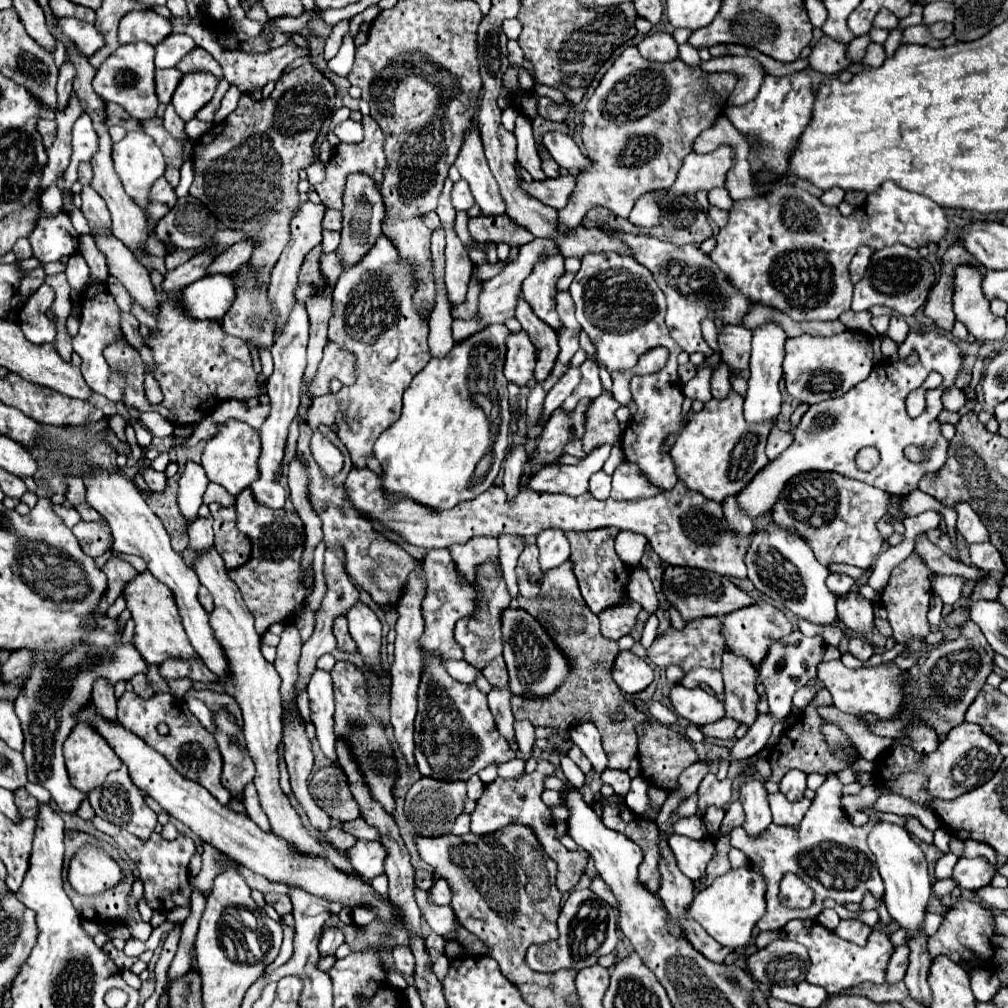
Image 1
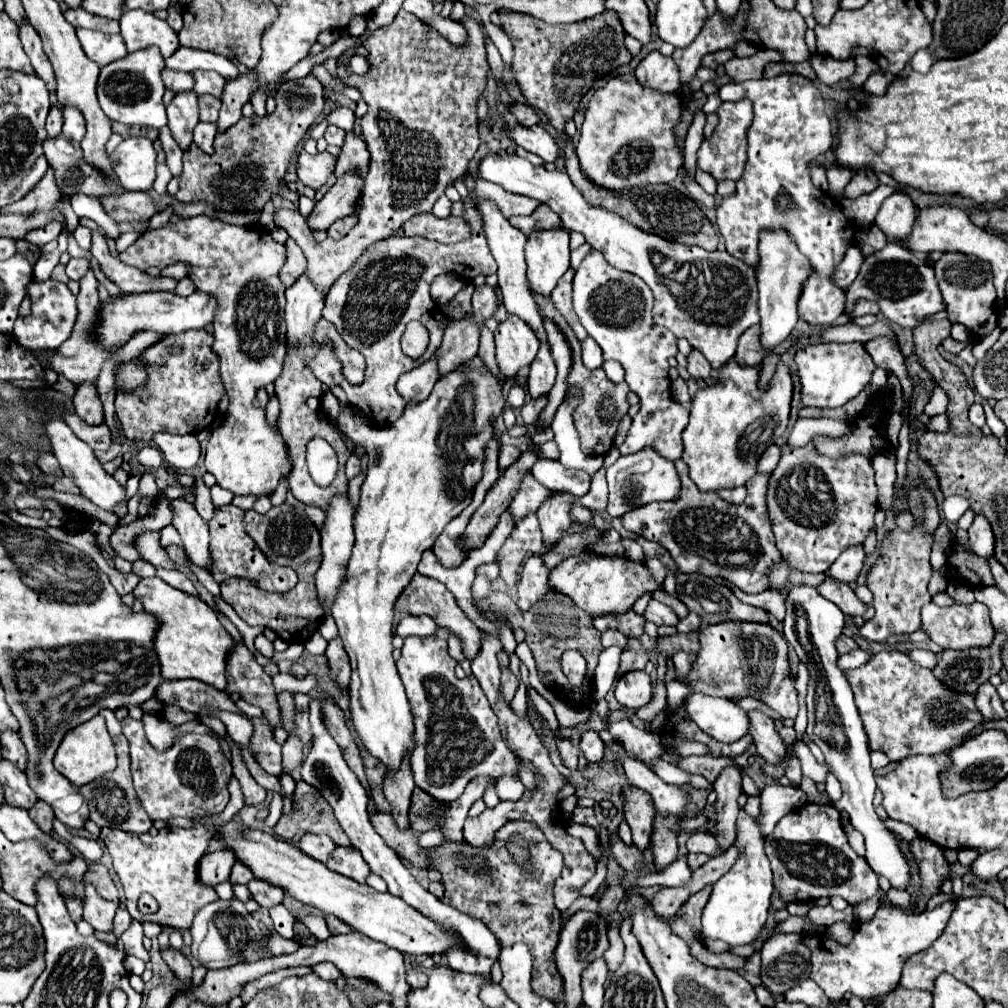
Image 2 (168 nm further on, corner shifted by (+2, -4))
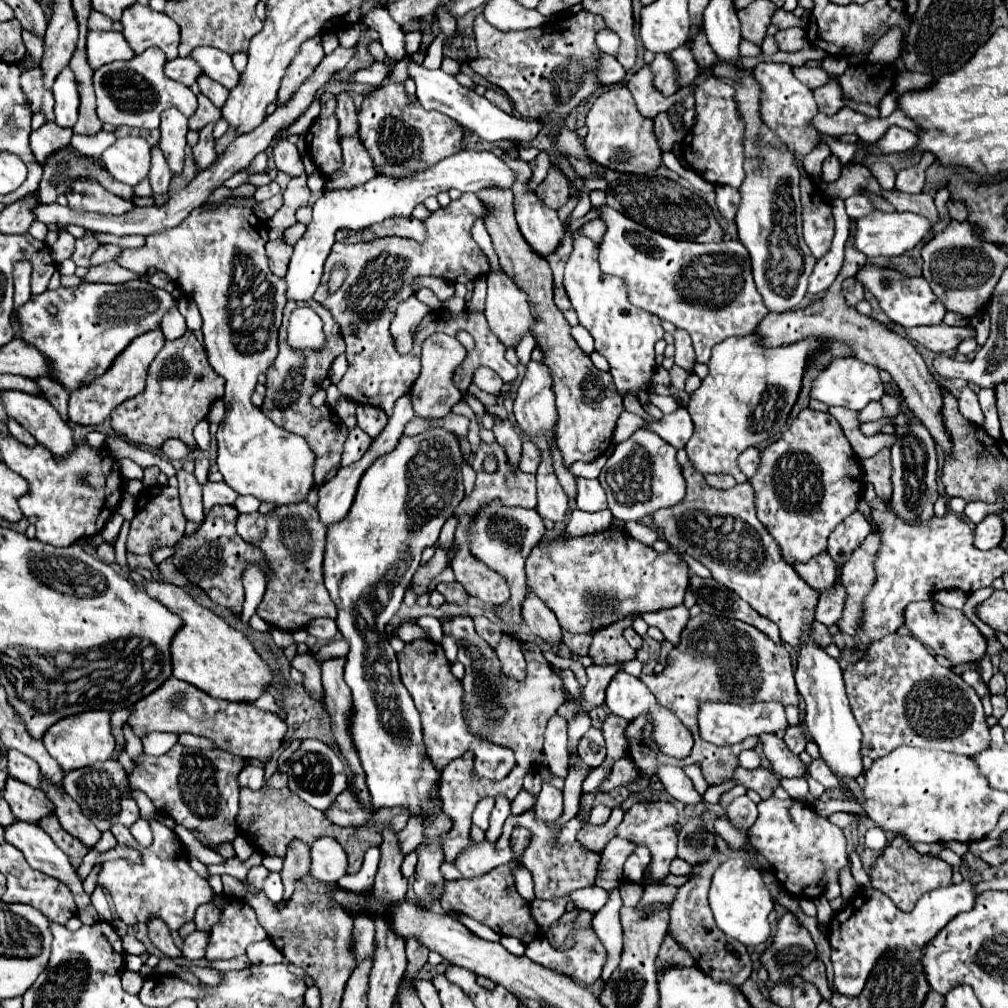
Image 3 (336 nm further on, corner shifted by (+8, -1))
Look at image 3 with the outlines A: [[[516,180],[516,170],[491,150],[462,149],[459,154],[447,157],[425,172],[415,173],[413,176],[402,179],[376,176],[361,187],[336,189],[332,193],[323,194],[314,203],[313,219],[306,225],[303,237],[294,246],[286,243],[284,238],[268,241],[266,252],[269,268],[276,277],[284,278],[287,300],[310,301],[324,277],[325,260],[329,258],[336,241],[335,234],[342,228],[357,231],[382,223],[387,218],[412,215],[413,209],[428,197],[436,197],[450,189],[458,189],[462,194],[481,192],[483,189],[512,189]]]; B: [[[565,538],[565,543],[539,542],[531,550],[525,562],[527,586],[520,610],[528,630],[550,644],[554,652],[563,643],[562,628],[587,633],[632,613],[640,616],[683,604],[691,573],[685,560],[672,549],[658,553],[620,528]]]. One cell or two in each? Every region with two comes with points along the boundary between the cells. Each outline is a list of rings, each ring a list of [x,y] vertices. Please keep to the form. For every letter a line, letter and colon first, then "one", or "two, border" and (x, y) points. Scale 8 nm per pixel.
A: two, border (294, 246), (288, 262), (284, 277)
B: two, border (527, 586), (550, 610), (562, 627)

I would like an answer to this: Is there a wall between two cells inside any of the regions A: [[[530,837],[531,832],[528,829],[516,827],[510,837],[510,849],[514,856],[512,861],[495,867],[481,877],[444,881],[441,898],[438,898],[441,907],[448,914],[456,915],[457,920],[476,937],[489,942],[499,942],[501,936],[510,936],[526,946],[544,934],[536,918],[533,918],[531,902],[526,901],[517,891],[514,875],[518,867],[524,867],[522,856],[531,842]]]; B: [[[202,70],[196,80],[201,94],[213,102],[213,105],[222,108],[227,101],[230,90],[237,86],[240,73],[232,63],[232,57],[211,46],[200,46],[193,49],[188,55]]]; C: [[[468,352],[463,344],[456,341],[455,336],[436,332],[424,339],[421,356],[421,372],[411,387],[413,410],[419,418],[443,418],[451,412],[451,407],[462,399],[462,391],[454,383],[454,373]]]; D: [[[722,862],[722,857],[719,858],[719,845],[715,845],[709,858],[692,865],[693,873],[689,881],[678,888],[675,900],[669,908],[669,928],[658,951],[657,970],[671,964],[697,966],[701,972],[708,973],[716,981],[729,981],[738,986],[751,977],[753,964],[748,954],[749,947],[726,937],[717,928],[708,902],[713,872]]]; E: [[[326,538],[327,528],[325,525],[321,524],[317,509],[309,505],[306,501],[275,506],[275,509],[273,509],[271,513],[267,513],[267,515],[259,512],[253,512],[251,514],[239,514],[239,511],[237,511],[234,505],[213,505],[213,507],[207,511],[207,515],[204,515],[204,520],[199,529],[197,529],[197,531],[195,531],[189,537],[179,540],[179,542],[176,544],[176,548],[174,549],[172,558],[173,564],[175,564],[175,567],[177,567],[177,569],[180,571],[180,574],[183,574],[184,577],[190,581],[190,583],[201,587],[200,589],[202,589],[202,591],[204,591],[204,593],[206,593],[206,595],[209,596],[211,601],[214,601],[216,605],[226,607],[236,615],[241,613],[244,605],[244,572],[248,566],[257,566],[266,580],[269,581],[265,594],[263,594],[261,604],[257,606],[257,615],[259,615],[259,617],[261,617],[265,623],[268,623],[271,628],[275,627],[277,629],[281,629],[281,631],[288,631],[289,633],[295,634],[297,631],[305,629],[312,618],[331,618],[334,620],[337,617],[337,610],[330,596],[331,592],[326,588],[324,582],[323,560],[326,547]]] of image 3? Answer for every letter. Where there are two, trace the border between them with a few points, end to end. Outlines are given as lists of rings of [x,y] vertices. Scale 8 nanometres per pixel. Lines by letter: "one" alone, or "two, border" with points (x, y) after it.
A: two, border (448, 912), (450, 910), (457, 910), (468, 914), (501, 935)
B: two, border (202, 74), (216, 80), (229, 90)
C: one
D: two, border (668, 932), (689, 953), (695, 965)
E: two, border (240, 514), (236, 518), (235, 530), (264, 555), (273, 572), (269, 581)

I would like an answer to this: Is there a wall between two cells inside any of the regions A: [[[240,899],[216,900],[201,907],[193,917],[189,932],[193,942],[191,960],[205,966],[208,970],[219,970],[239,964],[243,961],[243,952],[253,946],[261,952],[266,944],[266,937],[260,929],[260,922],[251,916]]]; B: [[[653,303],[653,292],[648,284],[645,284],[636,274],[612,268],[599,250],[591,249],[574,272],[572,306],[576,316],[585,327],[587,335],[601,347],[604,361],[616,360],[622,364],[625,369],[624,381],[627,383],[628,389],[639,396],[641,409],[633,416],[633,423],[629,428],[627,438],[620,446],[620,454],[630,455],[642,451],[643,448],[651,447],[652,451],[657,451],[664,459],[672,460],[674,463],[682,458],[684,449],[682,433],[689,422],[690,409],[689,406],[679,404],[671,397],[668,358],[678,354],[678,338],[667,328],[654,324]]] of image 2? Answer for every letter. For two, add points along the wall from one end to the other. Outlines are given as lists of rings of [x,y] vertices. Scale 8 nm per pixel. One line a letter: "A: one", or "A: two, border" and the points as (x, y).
A: one
B: one

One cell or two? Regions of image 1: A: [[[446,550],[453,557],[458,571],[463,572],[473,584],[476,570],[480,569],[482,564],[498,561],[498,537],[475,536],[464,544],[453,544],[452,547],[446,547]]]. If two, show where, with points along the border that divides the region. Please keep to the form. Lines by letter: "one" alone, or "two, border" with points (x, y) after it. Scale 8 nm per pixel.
A: one

